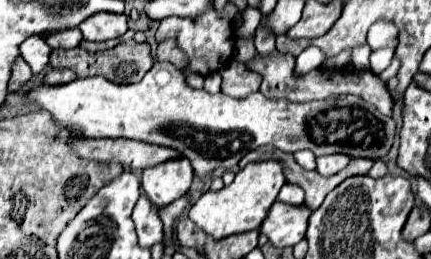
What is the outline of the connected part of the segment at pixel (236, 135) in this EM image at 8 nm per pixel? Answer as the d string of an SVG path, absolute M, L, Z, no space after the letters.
M159 61L143 81L133 85L115 85L105 77L85 77L59 87L35 87L27 97L47 109L55 121L81 131L85 137L125 137L177 149L189 157L199 177L219 167L233 169L247 151L267 143L287 153L309 149L315 157L343 153L377 161L389 153L395 141L395 121L381 115L361 97L339 95L323 101L293 103L269 99L257 91L243 99L233 99L221 91L211 95L205 89L191 89L181 71L171 63Z

